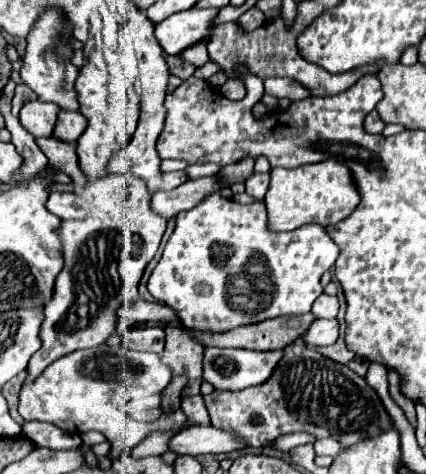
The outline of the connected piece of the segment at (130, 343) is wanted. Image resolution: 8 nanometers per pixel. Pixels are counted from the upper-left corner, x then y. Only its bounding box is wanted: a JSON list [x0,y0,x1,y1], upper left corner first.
[121,327,165,353]

